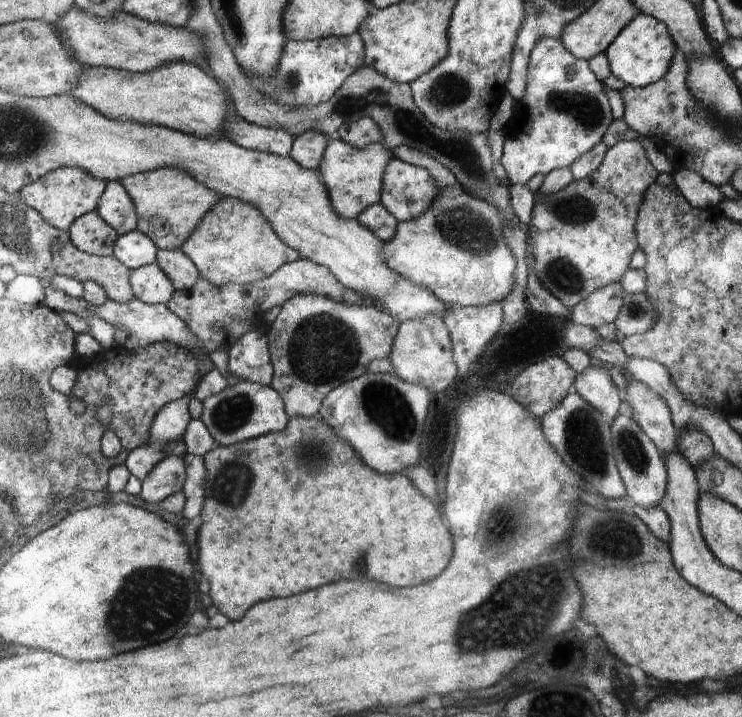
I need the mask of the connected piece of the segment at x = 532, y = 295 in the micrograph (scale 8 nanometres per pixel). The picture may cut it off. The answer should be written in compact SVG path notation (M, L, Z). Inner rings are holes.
M530 228L527 233L527 286L525 289L525 300L529 309L533 309L539 314L546 314L549 316L570 316L568 308L555 298L538 279L537 272L533 268L533 240L531 238Z

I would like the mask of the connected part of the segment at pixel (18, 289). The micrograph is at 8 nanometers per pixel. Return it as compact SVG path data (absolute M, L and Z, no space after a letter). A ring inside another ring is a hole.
M18 274L18 276L8 284L6 298L10 301L16 301L22 304L22 306L45 305L47 300L45 284L39 277Z

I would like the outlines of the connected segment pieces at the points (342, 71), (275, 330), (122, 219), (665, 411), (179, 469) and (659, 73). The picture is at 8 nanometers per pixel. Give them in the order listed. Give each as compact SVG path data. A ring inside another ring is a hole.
M359 32L348 37L334 36L310 41L288 40L277 72L270 81L247 76L251 84L286 109L314 107L333 99L353 72L365 65L365 42Z
M315 293L295 295L281 306L280 314L268 332L273 362L273 381L270 386L281 394L285 412L290 419L320 417L321 405L334 388L365 375L369 364L375 359L390 356L400 326L386 311L374 306L346 305Z
M110 181L99 210L121 235L139 231L141 217L136 202L122 181Z
M628 378L628 382L629 386L627 387L626 398L624 400L632 407L632 418L641 426L645 436L657 446L663 455L670 455L674 452L675 448L678 449L678 436L680 436L676 426L673 424L670 408L648 385L644 385L642 382L632 378Z
M177 455L168 456L143 481L140 498L147 503L162 503L178 492L183 492L185 484L185 467L183 458Z
M640 13L605 52L612 74L632 87L646 87L665 79L673 65L677 46L664 22Z

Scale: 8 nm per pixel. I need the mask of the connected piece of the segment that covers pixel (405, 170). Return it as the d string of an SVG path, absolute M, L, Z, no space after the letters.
M392 158L386 166L384 188L381 193L381 204L393 214L399 222L414 221L423 216L441 195L442 188L438 186L439 180L435 180L428 170L410 165L398 158Z

